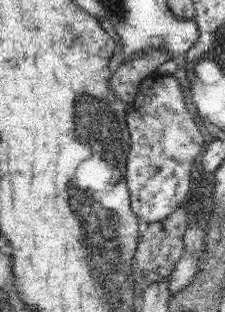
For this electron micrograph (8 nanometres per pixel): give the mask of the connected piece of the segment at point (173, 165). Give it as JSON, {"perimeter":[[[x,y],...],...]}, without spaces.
{"perimeter":[[[151,73],[141,81],[136,100],[129,103],[126,112],[128,131],[130,132],[130,151],[126,162],[124,182],[130,192],[131,208],[140,218],[143,226],[167,218],[177,208],[188,203],[193,187],[195,156],[201,152],[201,146],[208,143],[203,139],[199,126],[191,112],[187,111],[183,90],[173,75]]]}

